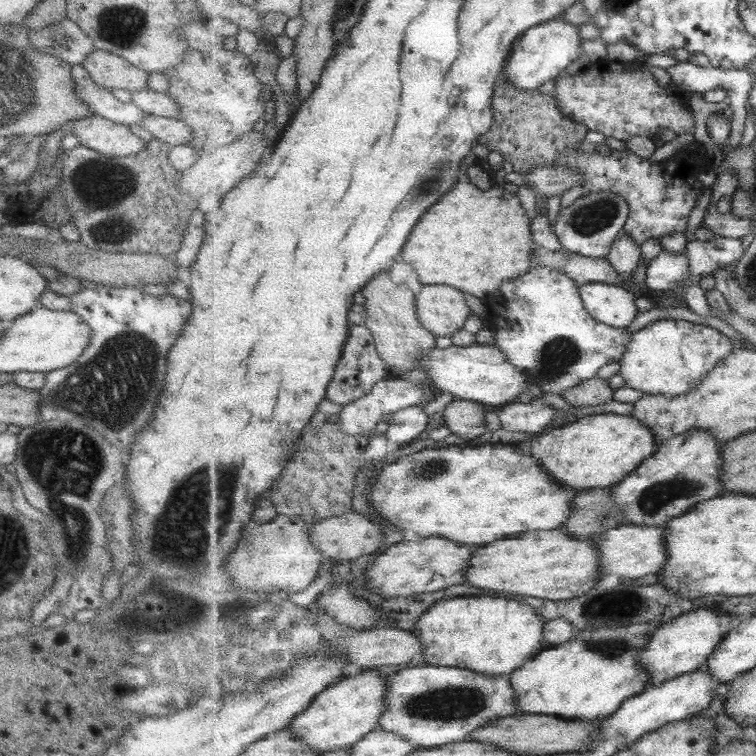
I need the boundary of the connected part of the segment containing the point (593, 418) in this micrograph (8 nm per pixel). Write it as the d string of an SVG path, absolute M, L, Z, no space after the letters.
M600 413L581 416L578 422L573 422L561 428L553 429L548 434L538 434L531 446L531 456L537 456L548 473L558 482L577 492L593 488L612 488L624 480L630 472L636 470L645 459L657 452L657 436L653 430L641 420L631 415Z

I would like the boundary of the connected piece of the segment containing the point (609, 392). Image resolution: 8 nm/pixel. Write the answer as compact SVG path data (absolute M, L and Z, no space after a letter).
M599 376L591 381L584 381L577 384L577 387L563 393L562 398L571 407L597 406L613 401L615 390L611 388L607 379Z

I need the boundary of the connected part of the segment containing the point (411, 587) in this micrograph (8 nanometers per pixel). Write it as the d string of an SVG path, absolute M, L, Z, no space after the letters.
M441 536L415 541L402 540L378 553L366 574L368 590L391 598L407 598L425 592L442 592L447 586L463 584L464 572L470 567L468 560L472 559L475 549L475 546L467 547Z

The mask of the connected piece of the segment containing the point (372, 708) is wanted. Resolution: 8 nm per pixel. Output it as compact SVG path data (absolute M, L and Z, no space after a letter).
M370 669L347 676L317 695L312 704L292 720L290 731L317 752L345 750L378 728L386 705L384 694L387 691L388 677L383 678Z

